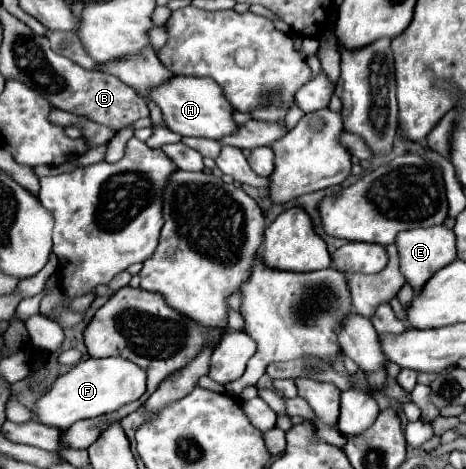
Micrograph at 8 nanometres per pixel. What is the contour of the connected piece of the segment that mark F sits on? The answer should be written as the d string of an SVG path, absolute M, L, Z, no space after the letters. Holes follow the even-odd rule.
M88 358L78 362L70 372L58 376L52 386L34 402L34 420L46 426L54 426L60 430L70 428L74 422L84 418L96 418L100 414L108 414L118 410L120 406L138 400L146 390L146 372L136 364L124 358ZM52 422L68 422L68 424L52 424Z

